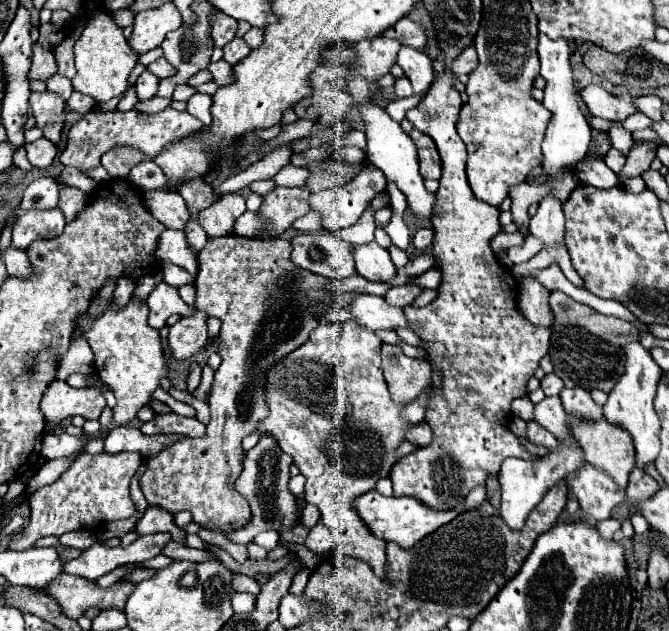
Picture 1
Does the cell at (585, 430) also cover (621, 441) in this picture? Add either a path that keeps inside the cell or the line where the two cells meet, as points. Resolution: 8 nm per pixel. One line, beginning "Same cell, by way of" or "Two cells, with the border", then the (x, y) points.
Same cell, by way of (616, 440)

